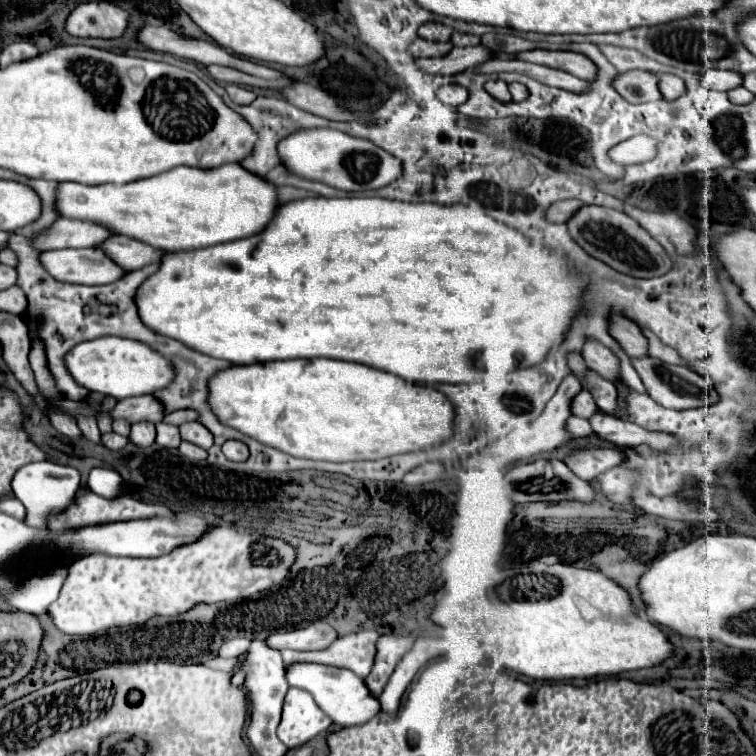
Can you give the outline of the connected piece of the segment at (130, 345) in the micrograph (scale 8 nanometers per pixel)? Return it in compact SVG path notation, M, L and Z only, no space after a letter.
M114 335L98 337L76 345L66 355L66 367L74 375L74 379L88 391L100 391L116 399L156 393L168 387L170 381L174 379L174 367L162 353L150 349L142 341Z

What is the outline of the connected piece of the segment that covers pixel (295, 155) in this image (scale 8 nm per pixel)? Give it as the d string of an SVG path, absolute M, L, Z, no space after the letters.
M334 129L298 131L278 145L284 165L306 179L322 181L342 191L374 191L390 185L402 175L402 161L368 139L358 139Z

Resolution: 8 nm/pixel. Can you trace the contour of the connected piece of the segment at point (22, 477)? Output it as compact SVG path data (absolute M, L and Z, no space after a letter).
M40 461L40 463L28 463L24 467L20 467L20 471L14 475L12 479L12 491L14 497L20 499L26 507L26 519L24 523L28 527L48 527L48 517L50 515L58 515L62 511L66 511L76 495L80 487L80 473L74 467L66 467L66 465L58 465L52 461Z

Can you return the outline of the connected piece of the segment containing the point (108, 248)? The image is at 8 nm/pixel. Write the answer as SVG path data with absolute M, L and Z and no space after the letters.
M114 235L100 247L106 251L106 255L110 255L110 259L114 259L126 271L134 271L150 263L160 263L160 259L166 255L166 251L126 235Z

